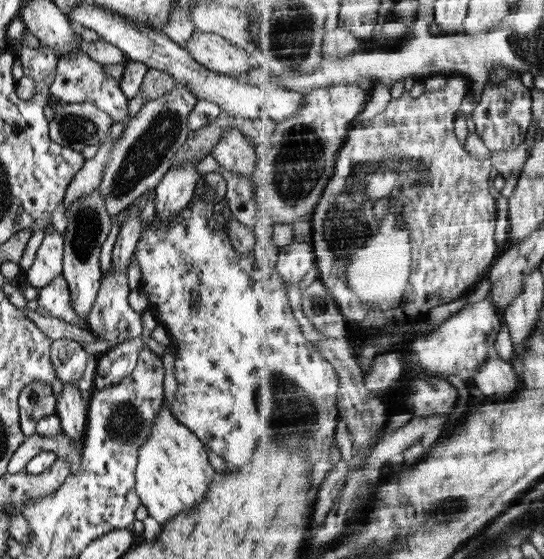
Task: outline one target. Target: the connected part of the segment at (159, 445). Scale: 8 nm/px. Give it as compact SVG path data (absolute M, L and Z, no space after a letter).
M163 401L150 428L150 435L138 448L133 473L136 495L145 507L147 516L152 517L160 528L178 513L199 505L205 497L217 475L208 464L206 452L198 438L175 420Z

